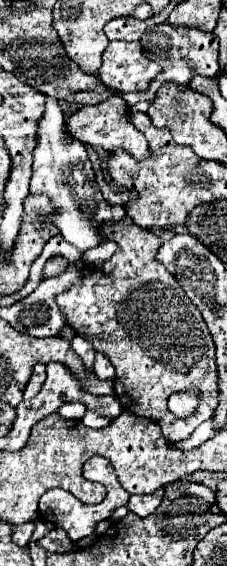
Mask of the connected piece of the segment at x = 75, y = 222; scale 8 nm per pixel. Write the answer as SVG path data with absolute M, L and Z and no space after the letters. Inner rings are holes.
M46 96L46 108L48 110L40 120L38 146L32 152L34 164L32 164L30 194L46 194L58 208L58 214L52 216L52 222L60 228L62 238L74 244L78 250L88 250L102 242L100 224L118 222L124 218L126 212L124 206L110 206L102 198L102 192L94 182L94 170L84 144L64 132L64 116L62 110L58 108L58 102Z

